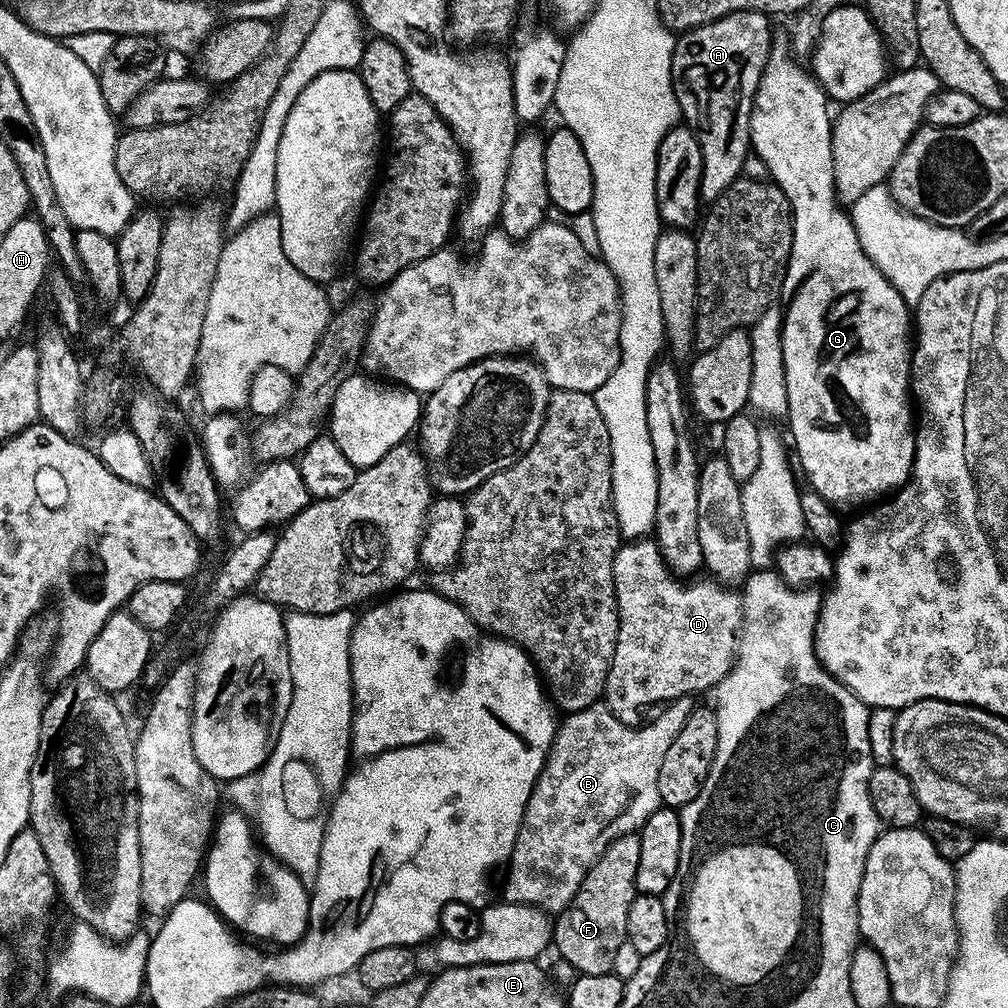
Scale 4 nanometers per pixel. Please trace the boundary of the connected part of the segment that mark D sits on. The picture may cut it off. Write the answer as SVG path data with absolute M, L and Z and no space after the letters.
M632 538L621 543L620 549L617 550L614 558L614 586L616 587L616 604L620 615L620 629L618 630L618 642L614 650L612 665L608 671L608 677L604 683L604 695L602 697L603 703L607 704L614 714L614 718L618 718L618 722L633 726L639 725L642 720L640 715L643 714L644 708L650 707L651 704L663 706L677 700L679 696L692 696L697 694L696 692L706 691L707 688L708 691L715 689L720 680L726 678L726 674L732 668L732 664L736 660L736 649L740 639L740 625L744 623L744 601L739 591L733 590L712 578L707 578L708 580L700 579L692 578L685 582L683 579L677 578L666 566L655 539Z

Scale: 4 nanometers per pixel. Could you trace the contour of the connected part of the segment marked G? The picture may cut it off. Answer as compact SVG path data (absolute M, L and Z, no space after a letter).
M777 35L772 42L772 49L768 54L768 61L764 67L762 78L758 82L756 97L752 103L752 131L751 151L766 166L771 183L777 184L790 202L792 211L792 249L788 259L788 269L784 279L783 295L792 296L788 300L788 309L782 312L782 362L786 366L786 394L788 395L788 415L786 425L792 431L792 440L796 443L794 456L800 459L804 467L804 476L807 487L813 488L823 500L833 506L840 504L860 504L863 500L875 501L884 498L893 490L899 490L908 482L912 474L912 463L916 457L916 433L914 431L914 408L910 403L910 381L912 379L912 350L914 347L913 337L910 335L910 305L898 294L898 290L870 262L866 250L858 242L856 228L852 225L851 215L842 207L841 201L836 194L834 182L834 158L832 157L832 126L834 123L833 113L828 113L830 101L824 95L818 81L807 71L804 72L795 64L793 53L790 51L790 40L787 35Z

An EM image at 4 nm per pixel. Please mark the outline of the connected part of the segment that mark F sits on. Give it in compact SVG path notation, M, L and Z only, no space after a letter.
M635 832L622 834L606 846L602 858L582 878L572 901L555 917L552 925L552 944L560 951L559 959L569 964L573 973L606 974L613 971L616 951L625 947L626 918L630 914L630 902L638 895L636 879L638 862L642 855L642 842Z

